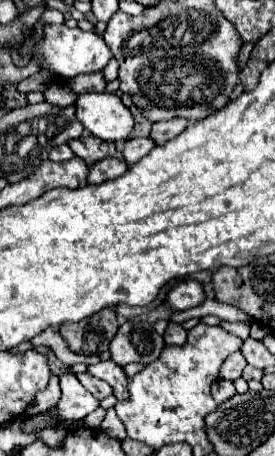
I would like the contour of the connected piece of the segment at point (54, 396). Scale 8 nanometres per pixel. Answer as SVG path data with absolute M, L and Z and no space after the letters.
M52 376L50 378L50 386L34 400L34 404L30 406L30 410L26 410L26 414L38 414L38 412L44 412L48 408L54 408L56 402L58 402L58 394L60 394L60 388L58 388L58 376Z

